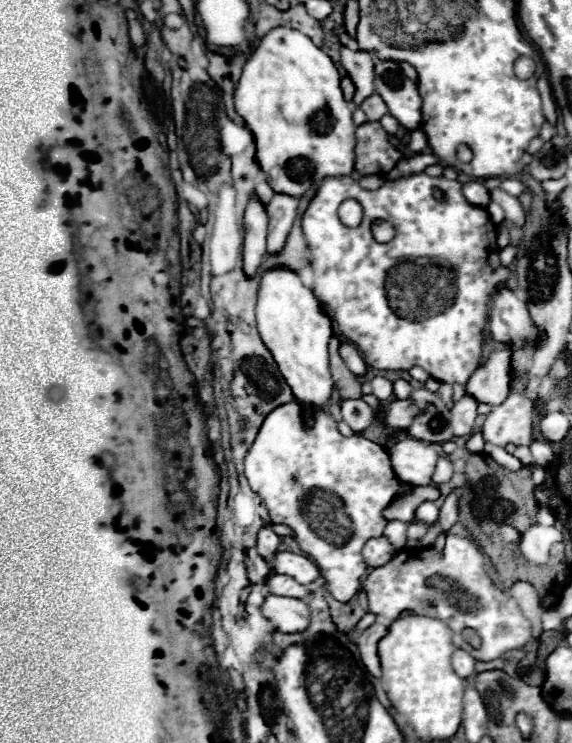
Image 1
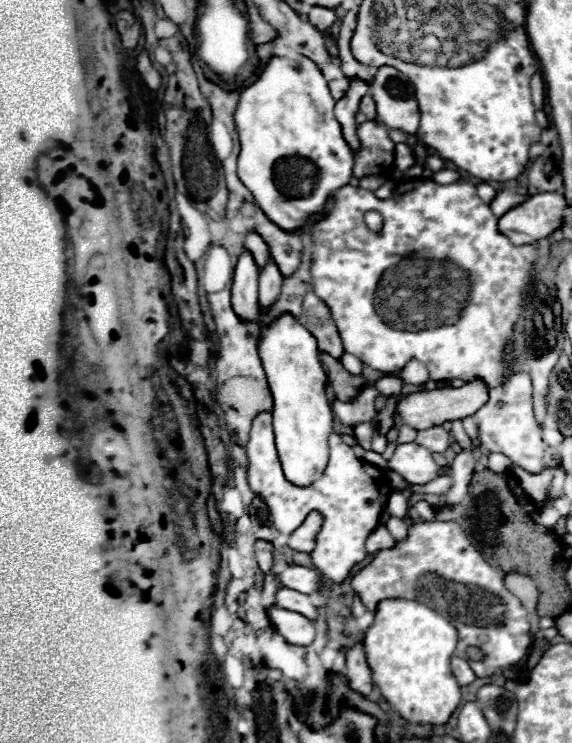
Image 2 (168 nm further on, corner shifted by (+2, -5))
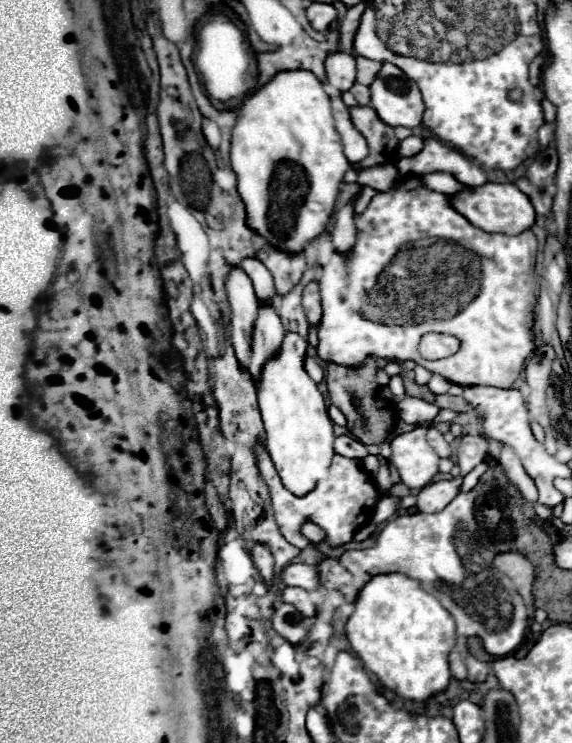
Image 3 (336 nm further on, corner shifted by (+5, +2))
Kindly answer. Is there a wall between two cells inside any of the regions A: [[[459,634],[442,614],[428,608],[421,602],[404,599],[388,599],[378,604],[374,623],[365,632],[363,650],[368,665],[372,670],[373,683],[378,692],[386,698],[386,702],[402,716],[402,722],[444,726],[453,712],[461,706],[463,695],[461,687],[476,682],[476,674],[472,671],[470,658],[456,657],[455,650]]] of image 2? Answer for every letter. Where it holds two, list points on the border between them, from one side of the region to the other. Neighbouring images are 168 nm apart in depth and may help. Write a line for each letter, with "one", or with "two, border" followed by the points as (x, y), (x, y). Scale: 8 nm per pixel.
A: two, border (455, 655), (450, 660), (450, 668), (460, 687)

